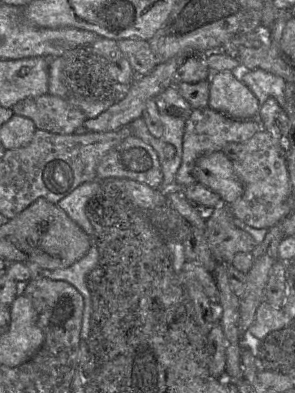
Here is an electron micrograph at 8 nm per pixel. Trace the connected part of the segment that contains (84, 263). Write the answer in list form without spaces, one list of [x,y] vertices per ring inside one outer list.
[[[92,243],[87,254],[69,267],[54,270],[40,267],[41,270],[51,272],[50,279],[61,280],[71,284],[83,297],[84,308],[80,331],[80,338],[83,341],[87,341],[89,337],[91,316],[91,296],[86,284],[86,277],[87,274],[97,265],[98,258],[98,249],[96,245]]]

